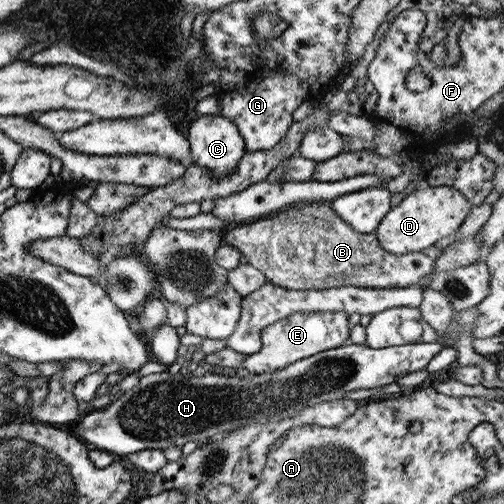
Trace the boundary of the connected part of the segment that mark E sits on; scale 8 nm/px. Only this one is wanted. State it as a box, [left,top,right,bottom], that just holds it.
[211,312,347,375]

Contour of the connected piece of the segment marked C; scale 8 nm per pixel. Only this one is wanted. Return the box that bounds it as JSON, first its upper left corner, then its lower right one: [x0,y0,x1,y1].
[187,115,245,179]

